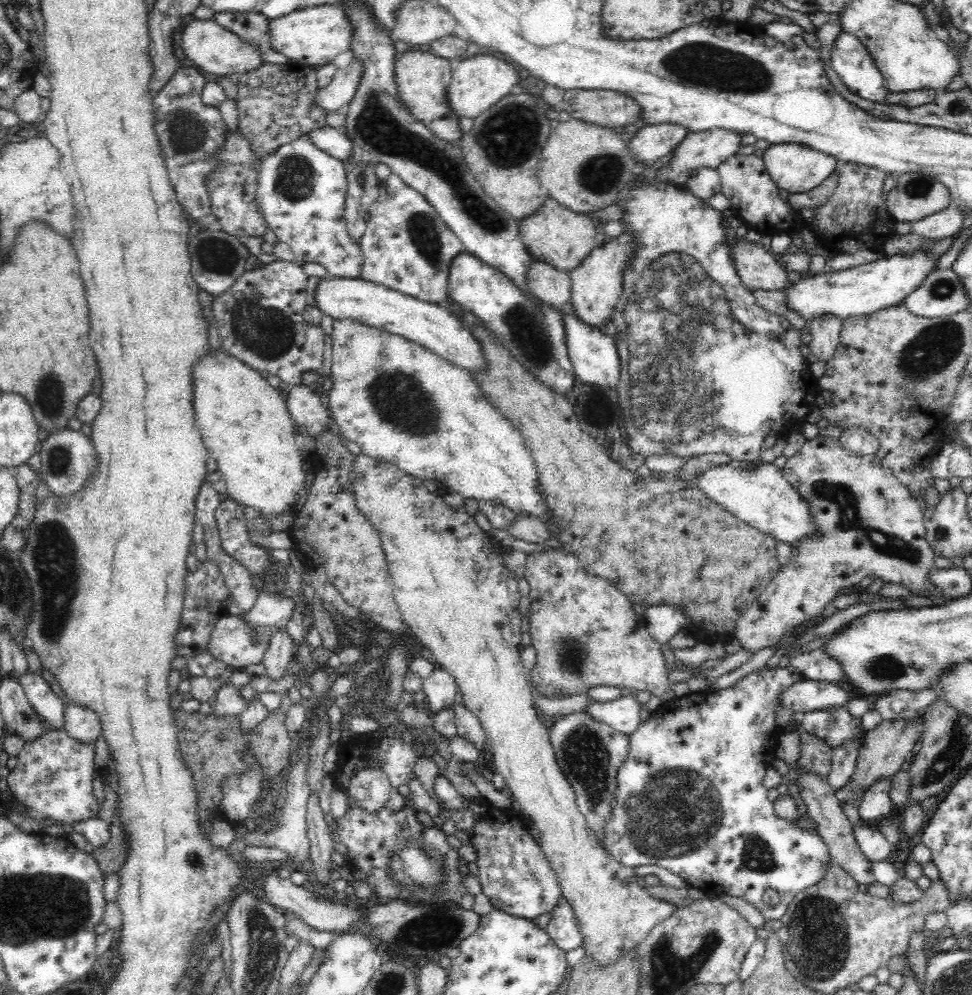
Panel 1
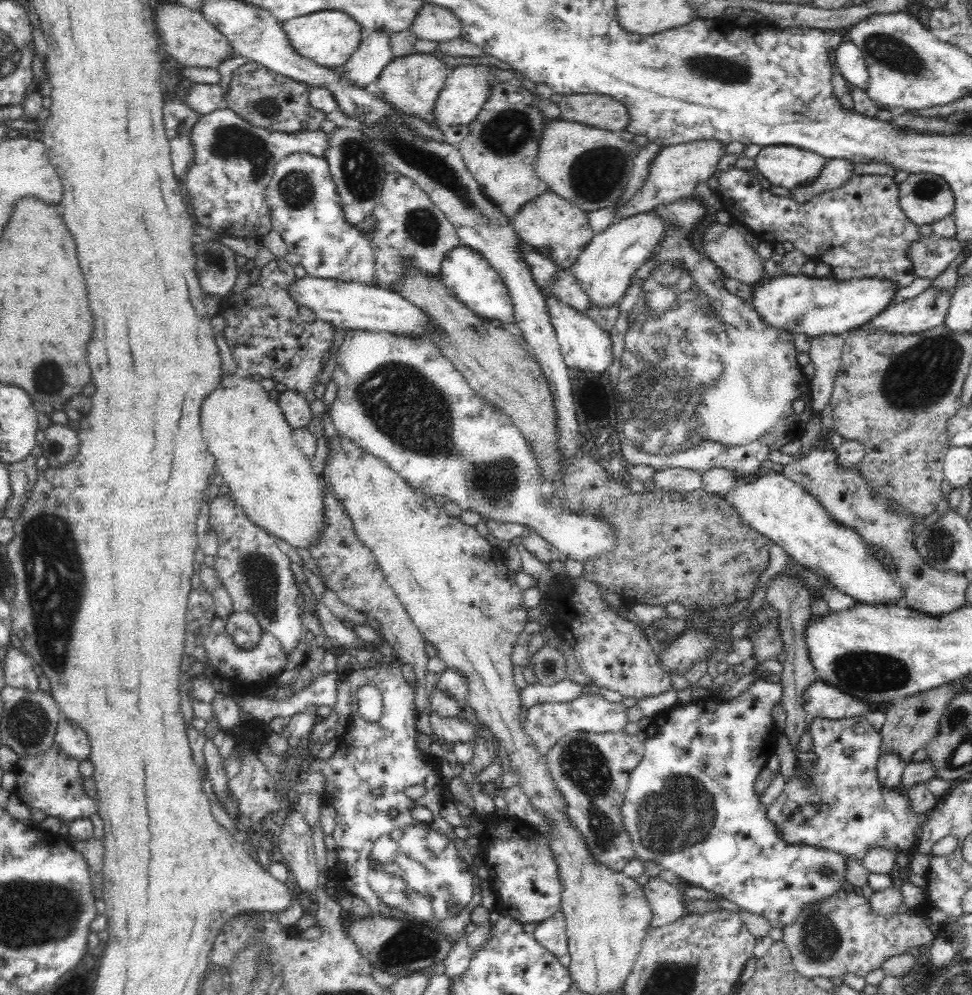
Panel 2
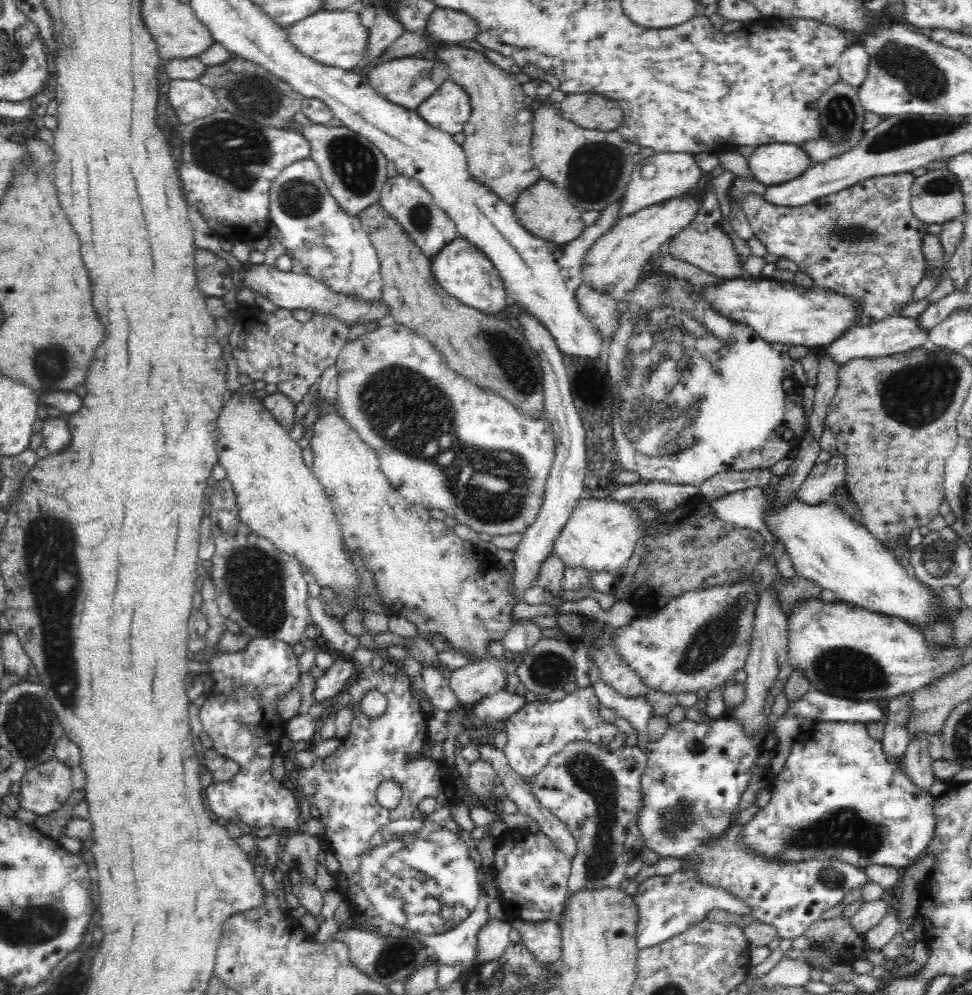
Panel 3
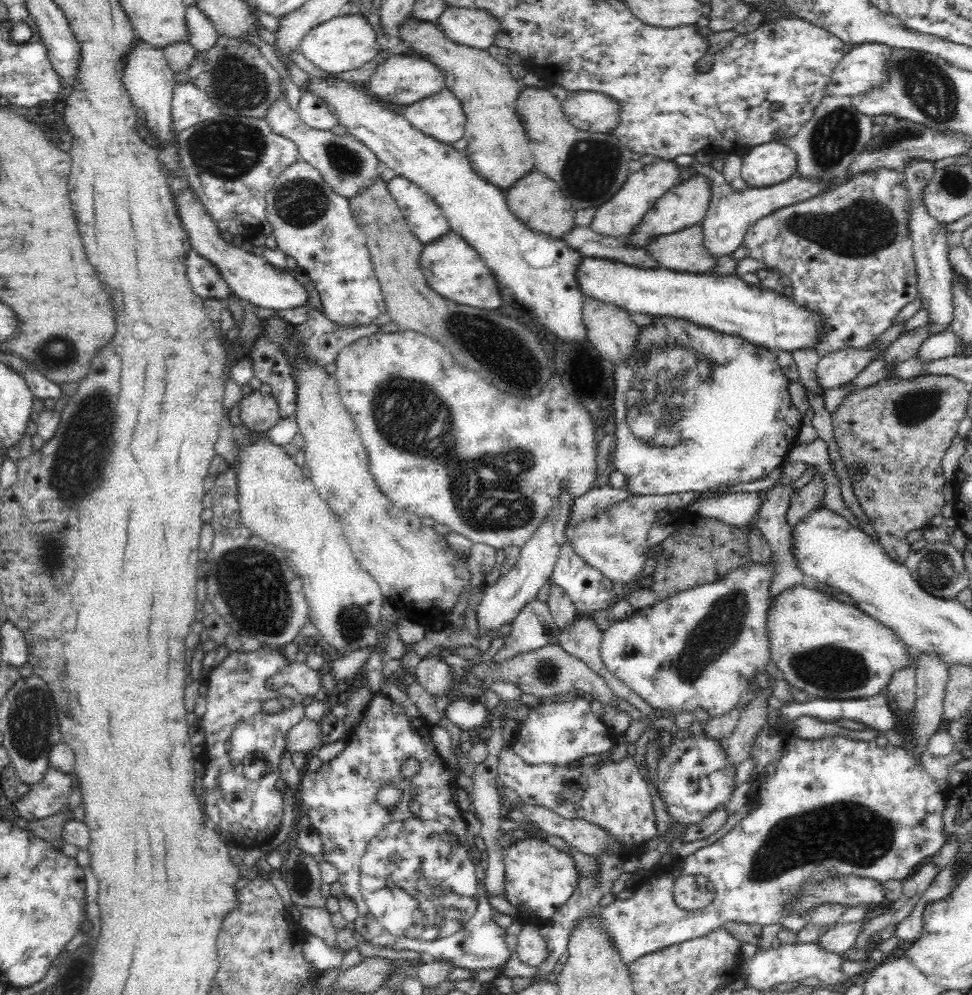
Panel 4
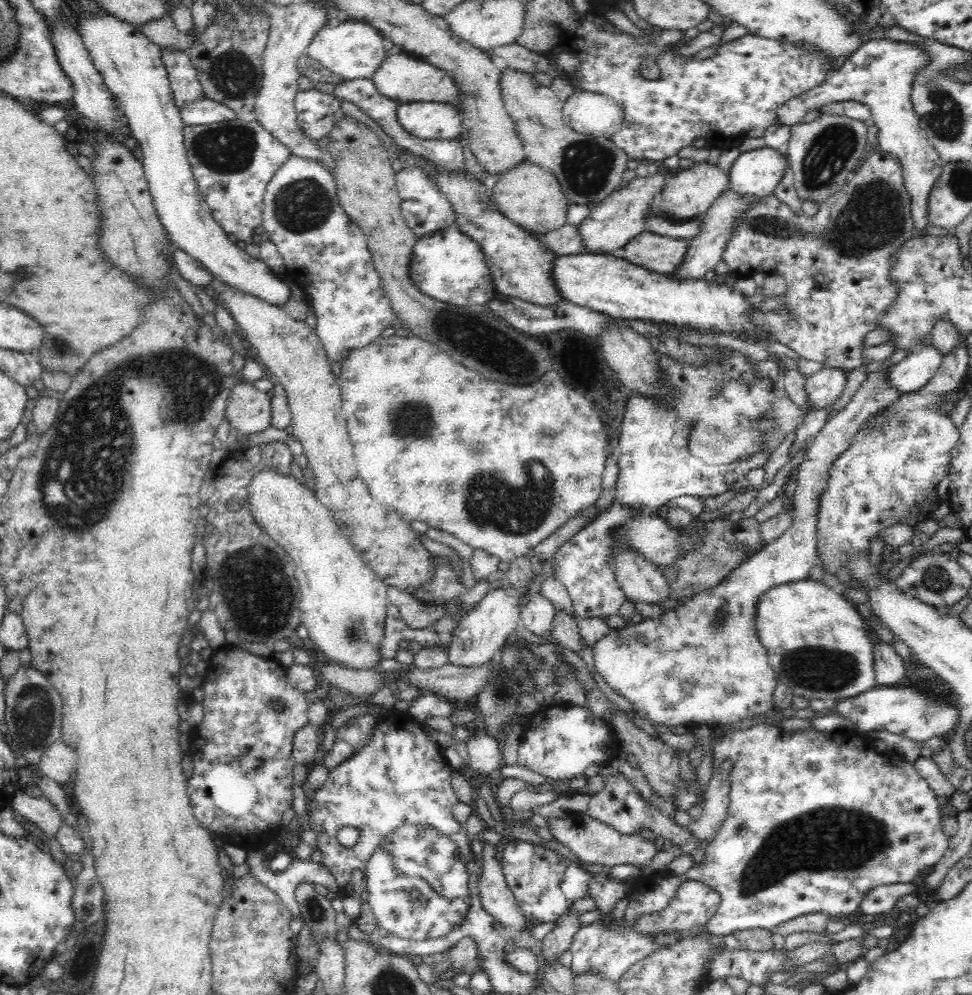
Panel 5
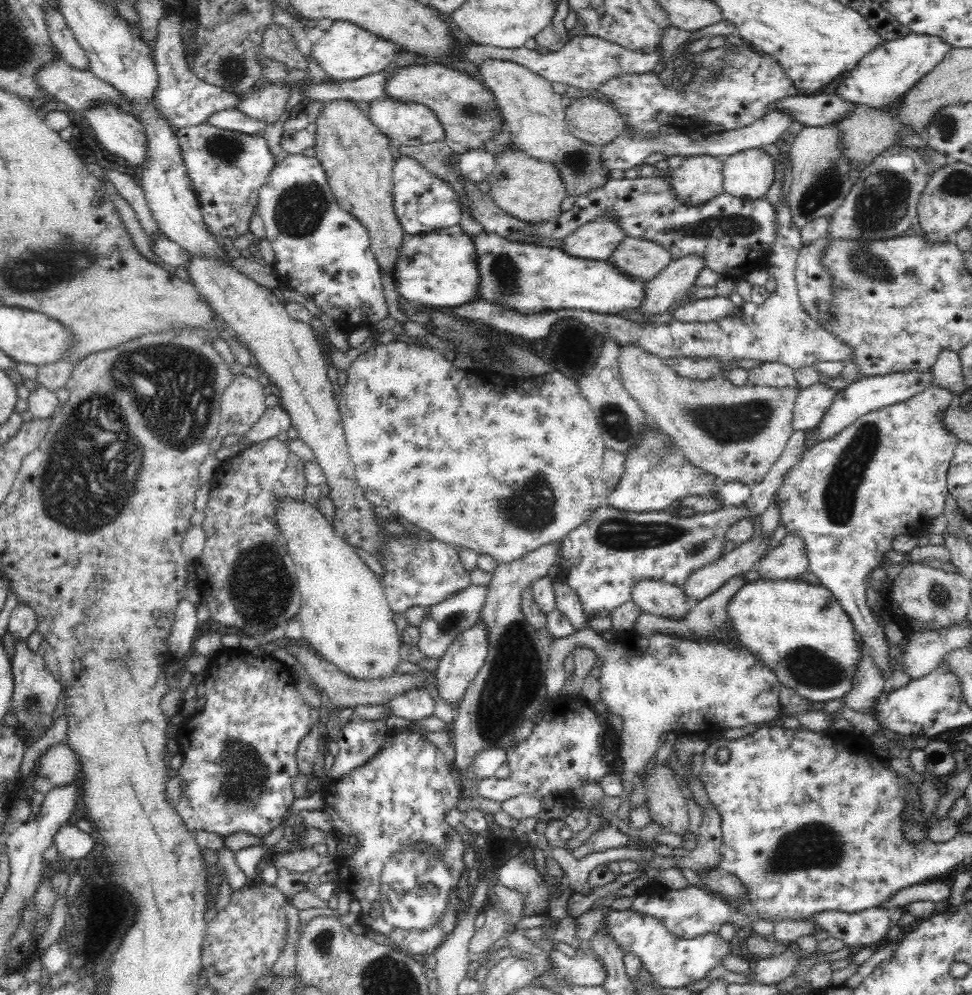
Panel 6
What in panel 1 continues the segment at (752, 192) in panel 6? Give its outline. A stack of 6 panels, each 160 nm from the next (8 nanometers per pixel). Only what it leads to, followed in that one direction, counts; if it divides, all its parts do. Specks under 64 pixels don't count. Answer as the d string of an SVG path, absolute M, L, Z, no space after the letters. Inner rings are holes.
M796 143L770 145L763 152L762 162L774 184L784 194L812 190L823 180L826 180L834 172L835 168L839 166L834 157Z

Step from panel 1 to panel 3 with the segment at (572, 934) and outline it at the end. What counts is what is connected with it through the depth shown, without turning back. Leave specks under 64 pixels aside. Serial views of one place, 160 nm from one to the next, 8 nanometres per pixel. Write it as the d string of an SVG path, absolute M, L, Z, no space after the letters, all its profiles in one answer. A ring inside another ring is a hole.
M513 919L510 924L520 933L520 944L530 952L535 962L547 965L561 959L561 931L555 920L530 923Z

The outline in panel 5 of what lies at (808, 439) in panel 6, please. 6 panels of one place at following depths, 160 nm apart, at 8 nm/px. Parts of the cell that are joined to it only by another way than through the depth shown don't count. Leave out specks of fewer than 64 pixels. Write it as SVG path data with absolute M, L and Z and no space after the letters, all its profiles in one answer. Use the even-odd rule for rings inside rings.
M932 344L922 346L918 352L910 353L905 359L889 368L886 383L894 387L894 391L898 391L898 396L916 392L936 374L942 359L942 355L932 347Z

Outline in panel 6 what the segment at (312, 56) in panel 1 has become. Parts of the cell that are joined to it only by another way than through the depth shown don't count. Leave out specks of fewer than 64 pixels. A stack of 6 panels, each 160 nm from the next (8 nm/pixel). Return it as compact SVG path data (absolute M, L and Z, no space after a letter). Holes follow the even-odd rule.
M336 21L317 43L312 45L311 53L322 70L334 81L354 81L377 74L394 62L400 49L391 40L374 35L354 23Z

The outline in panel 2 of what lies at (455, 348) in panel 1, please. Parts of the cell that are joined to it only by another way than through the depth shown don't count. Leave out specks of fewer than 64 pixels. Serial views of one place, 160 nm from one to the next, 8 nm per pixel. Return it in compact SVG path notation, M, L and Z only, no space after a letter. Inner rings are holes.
M306 275L295 278L285 289L297 307L306 307L318 319L331 322L337 330L390 332L401 336L426 334L428 323L422 310L387 288Z

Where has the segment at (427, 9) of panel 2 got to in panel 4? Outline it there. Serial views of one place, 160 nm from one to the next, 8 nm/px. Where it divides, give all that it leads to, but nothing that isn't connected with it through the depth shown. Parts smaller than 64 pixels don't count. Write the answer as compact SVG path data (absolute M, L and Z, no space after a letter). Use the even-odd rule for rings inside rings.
M448 7L437 23L450 40L478 50L488 51L500 30L499 20L478 8Z

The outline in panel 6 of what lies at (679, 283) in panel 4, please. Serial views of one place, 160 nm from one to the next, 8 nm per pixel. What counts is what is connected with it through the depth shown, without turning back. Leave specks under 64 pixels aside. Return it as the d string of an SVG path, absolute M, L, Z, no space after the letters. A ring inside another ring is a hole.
M480 232L472 240L476 255L476 269L478 269L478 290L474 296L475 300L482 299L524 316L546 312L546 310L568 310L568 308L618 315L622 310L635 310L642 302L645 282L618 272L610 260L578 259L566 254L561 248L509 241L495 232Z

